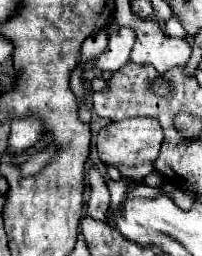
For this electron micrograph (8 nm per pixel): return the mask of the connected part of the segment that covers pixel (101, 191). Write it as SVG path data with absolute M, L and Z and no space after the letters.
M94 167L88 173L88 183L90 183L88 215L96 221L104 221L106 211L108 211L108 203L110 203L110 193L108 193L108 187L106 187L102 175Z

